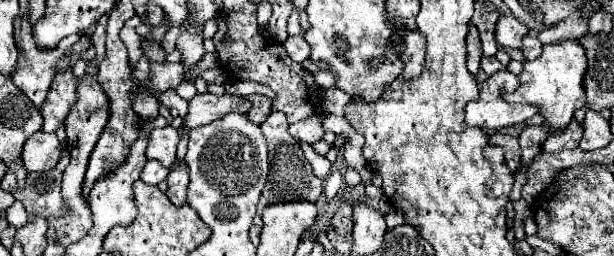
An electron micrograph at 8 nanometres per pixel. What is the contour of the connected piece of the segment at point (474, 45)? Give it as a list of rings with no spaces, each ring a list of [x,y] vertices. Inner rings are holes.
[[[469,28],[467,34],[467,68],[473,76],[478,74],[480,70],[481,60],[481,40],[479,40],[479,32],[475,28]]]

